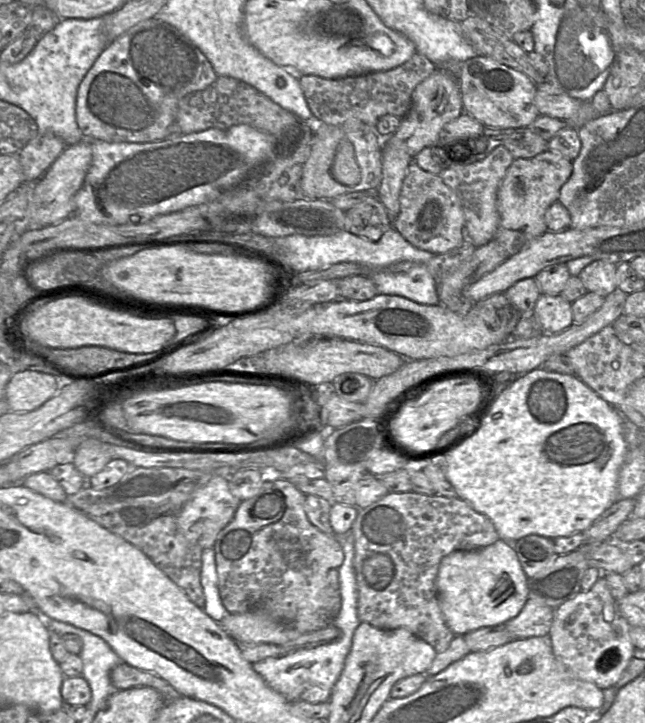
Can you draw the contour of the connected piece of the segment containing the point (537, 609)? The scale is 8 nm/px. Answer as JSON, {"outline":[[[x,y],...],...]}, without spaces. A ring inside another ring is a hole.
{"outline":[[[528,598],[517,616],[505,622],[514,639],[546,636],[550,632],[554,609]]]}

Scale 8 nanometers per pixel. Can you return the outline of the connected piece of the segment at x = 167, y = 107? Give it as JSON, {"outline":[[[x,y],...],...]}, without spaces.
{"outline":[[[157,18],[139,22],[110,42],[81,81],[76,96],[76,121],[86,140],[109,143],[148,143],[172,134],[179,103],[190,93],[203,90],[218,75],[205,55],[174,26]]]}

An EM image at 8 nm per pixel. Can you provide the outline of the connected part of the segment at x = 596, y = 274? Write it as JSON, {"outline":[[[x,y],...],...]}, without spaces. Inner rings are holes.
{"outline":[[[598,259],[588,264],[578,275],[587,292],[606,297],[617,288],[617,264]]]}

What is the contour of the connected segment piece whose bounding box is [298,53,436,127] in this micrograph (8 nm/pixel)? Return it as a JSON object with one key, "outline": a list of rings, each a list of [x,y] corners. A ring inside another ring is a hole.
{"outline":[[[416,53],[404,64],[384,72],[340,79],[300,75],[298,79],[308,107],[318,120],[332,126],[341,126],[349,120],[359,120],[375,127],[377,121],[384,115],[405,117],[410,110],[415,88],[435,69],[435,64],[427,57]]]}

